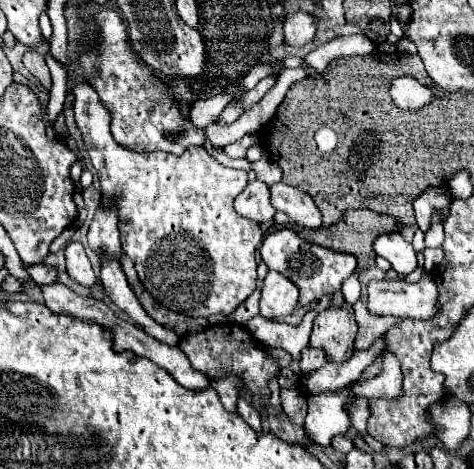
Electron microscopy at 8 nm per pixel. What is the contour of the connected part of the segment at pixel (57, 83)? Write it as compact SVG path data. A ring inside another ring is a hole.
M48 55L46 57L46 63L48 63L48 69L52 73L52 89L50 89L50 103L48 103L48 117L50 121L56 119L56 115L62 111L62 105L64 105L64 97L66 97L66 71L64 67L60 67L60 63Z

